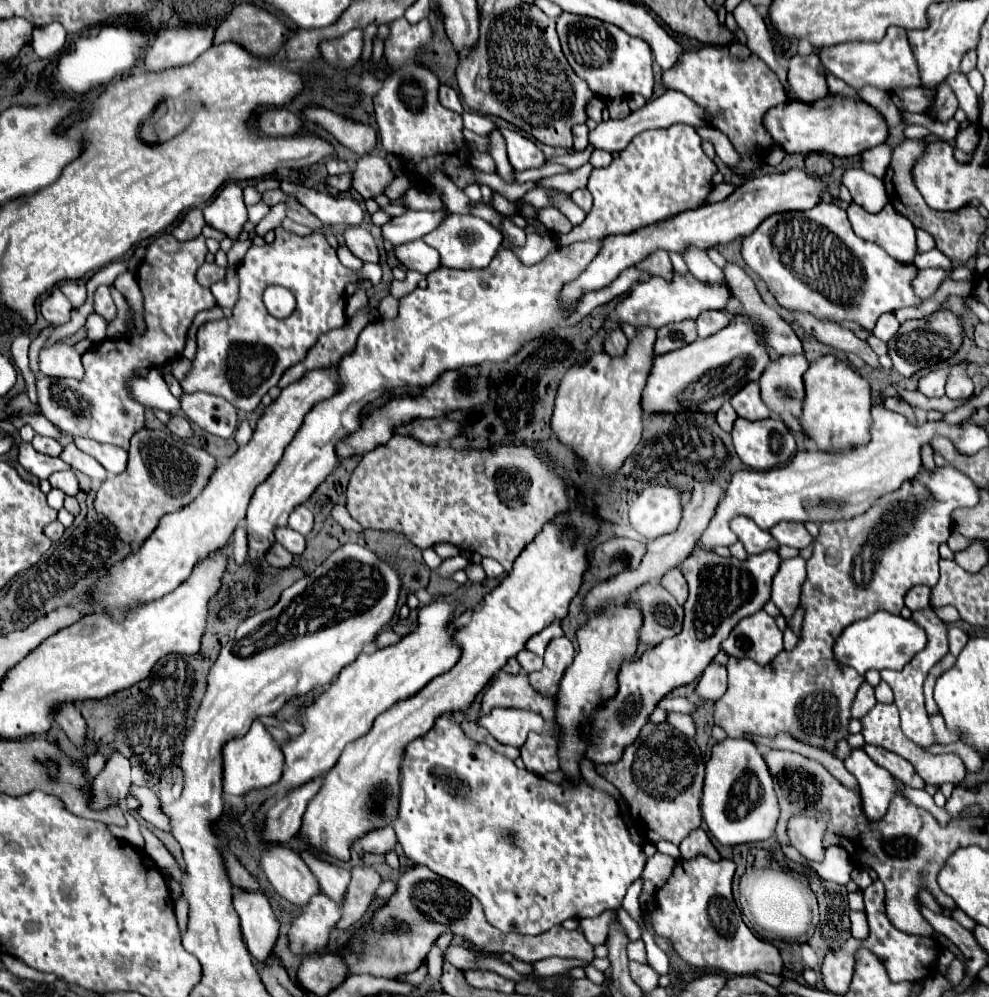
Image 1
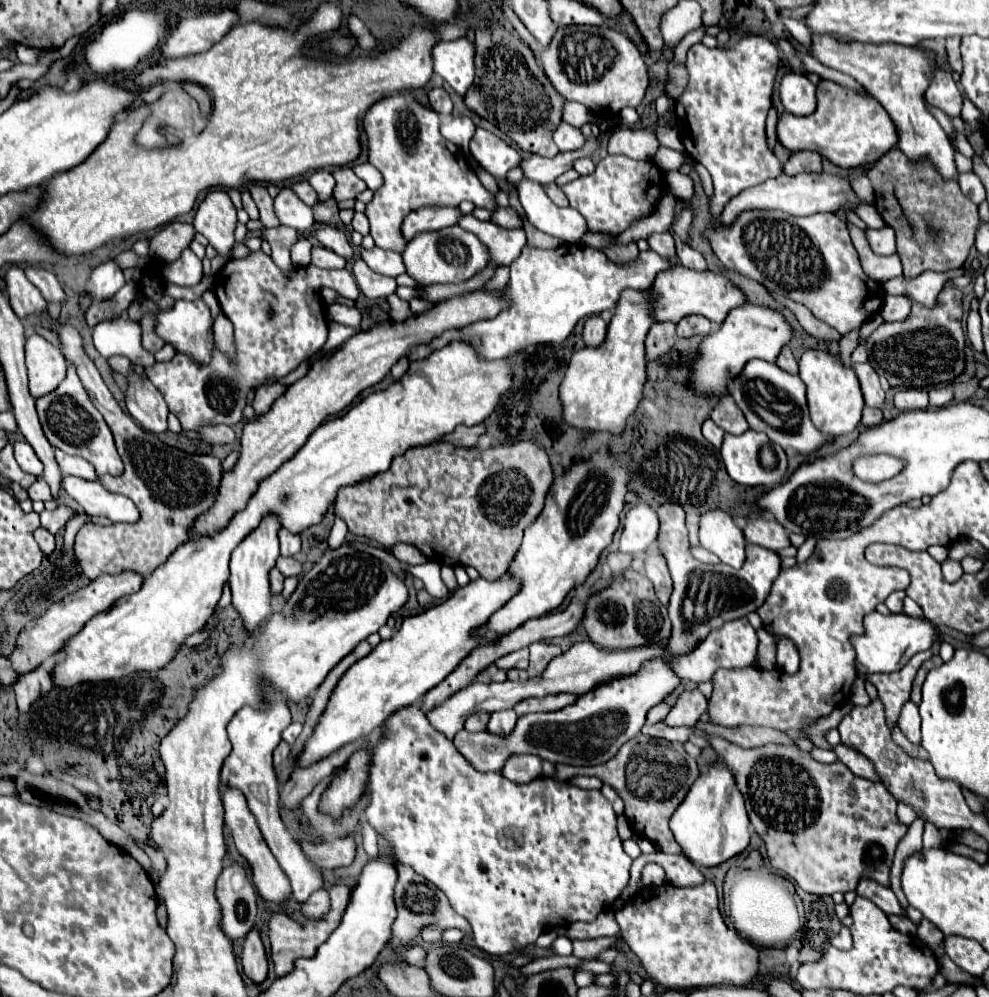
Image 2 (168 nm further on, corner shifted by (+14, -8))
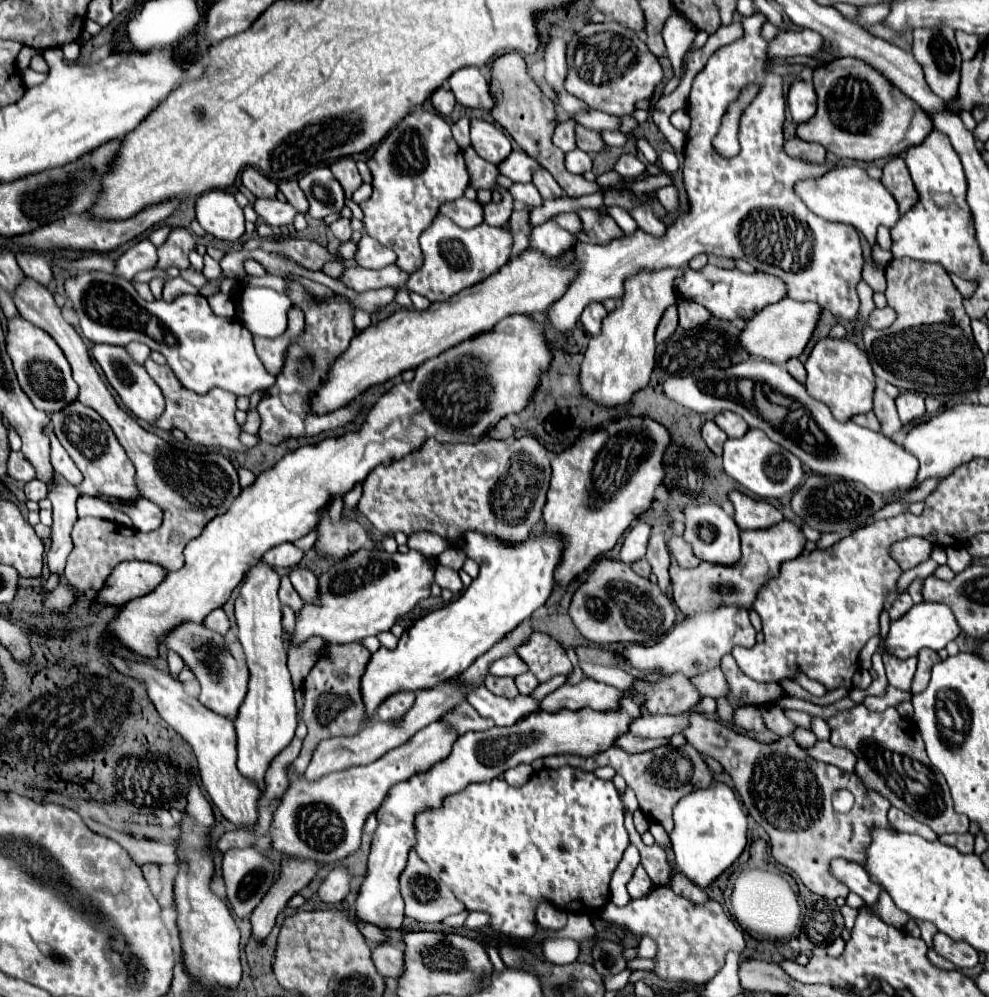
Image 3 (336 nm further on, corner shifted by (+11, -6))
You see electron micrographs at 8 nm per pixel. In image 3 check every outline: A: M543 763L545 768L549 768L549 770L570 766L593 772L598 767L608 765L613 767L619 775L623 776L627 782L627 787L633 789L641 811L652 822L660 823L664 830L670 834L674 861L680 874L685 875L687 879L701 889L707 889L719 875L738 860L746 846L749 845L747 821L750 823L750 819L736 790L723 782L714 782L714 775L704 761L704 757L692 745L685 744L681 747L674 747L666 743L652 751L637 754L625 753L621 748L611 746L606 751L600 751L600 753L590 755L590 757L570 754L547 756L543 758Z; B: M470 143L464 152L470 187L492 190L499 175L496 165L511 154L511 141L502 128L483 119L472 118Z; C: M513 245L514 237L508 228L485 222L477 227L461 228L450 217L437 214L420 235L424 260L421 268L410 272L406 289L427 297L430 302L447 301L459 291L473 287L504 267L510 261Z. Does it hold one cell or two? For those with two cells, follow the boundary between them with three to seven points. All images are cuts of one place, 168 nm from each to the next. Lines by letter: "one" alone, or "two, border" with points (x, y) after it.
A: two, border (713, 781), (705, 788), (689, 792), (673, 807), (671, 813), (673, 828), (670, 834)
B: two, border (471, 145), (480, 156), (495, 166)
C: one

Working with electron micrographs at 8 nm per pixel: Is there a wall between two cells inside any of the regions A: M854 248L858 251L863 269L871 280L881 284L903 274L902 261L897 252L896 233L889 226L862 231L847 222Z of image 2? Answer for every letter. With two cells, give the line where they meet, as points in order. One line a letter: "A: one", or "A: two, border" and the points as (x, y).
A: two, border (863, 231), (862, 235), (876, 254), (888, 255), (897, 252)

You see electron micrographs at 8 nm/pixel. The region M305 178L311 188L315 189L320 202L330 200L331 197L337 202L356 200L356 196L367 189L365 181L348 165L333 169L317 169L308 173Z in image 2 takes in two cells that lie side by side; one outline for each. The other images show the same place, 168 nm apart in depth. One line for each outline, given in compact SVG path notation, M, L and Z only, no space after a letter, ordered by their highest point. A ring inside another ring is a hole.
M348 165L333 168L332 176L335 180L333 197L337 202L343 202L347 199L356 200L356 196L367 189L365 181L360 179Z
M317 169L308 173L305 178L311 185L311 188L315 189L320 202L330 200L333 197L335 180L334 176L332 176L332 169Z

